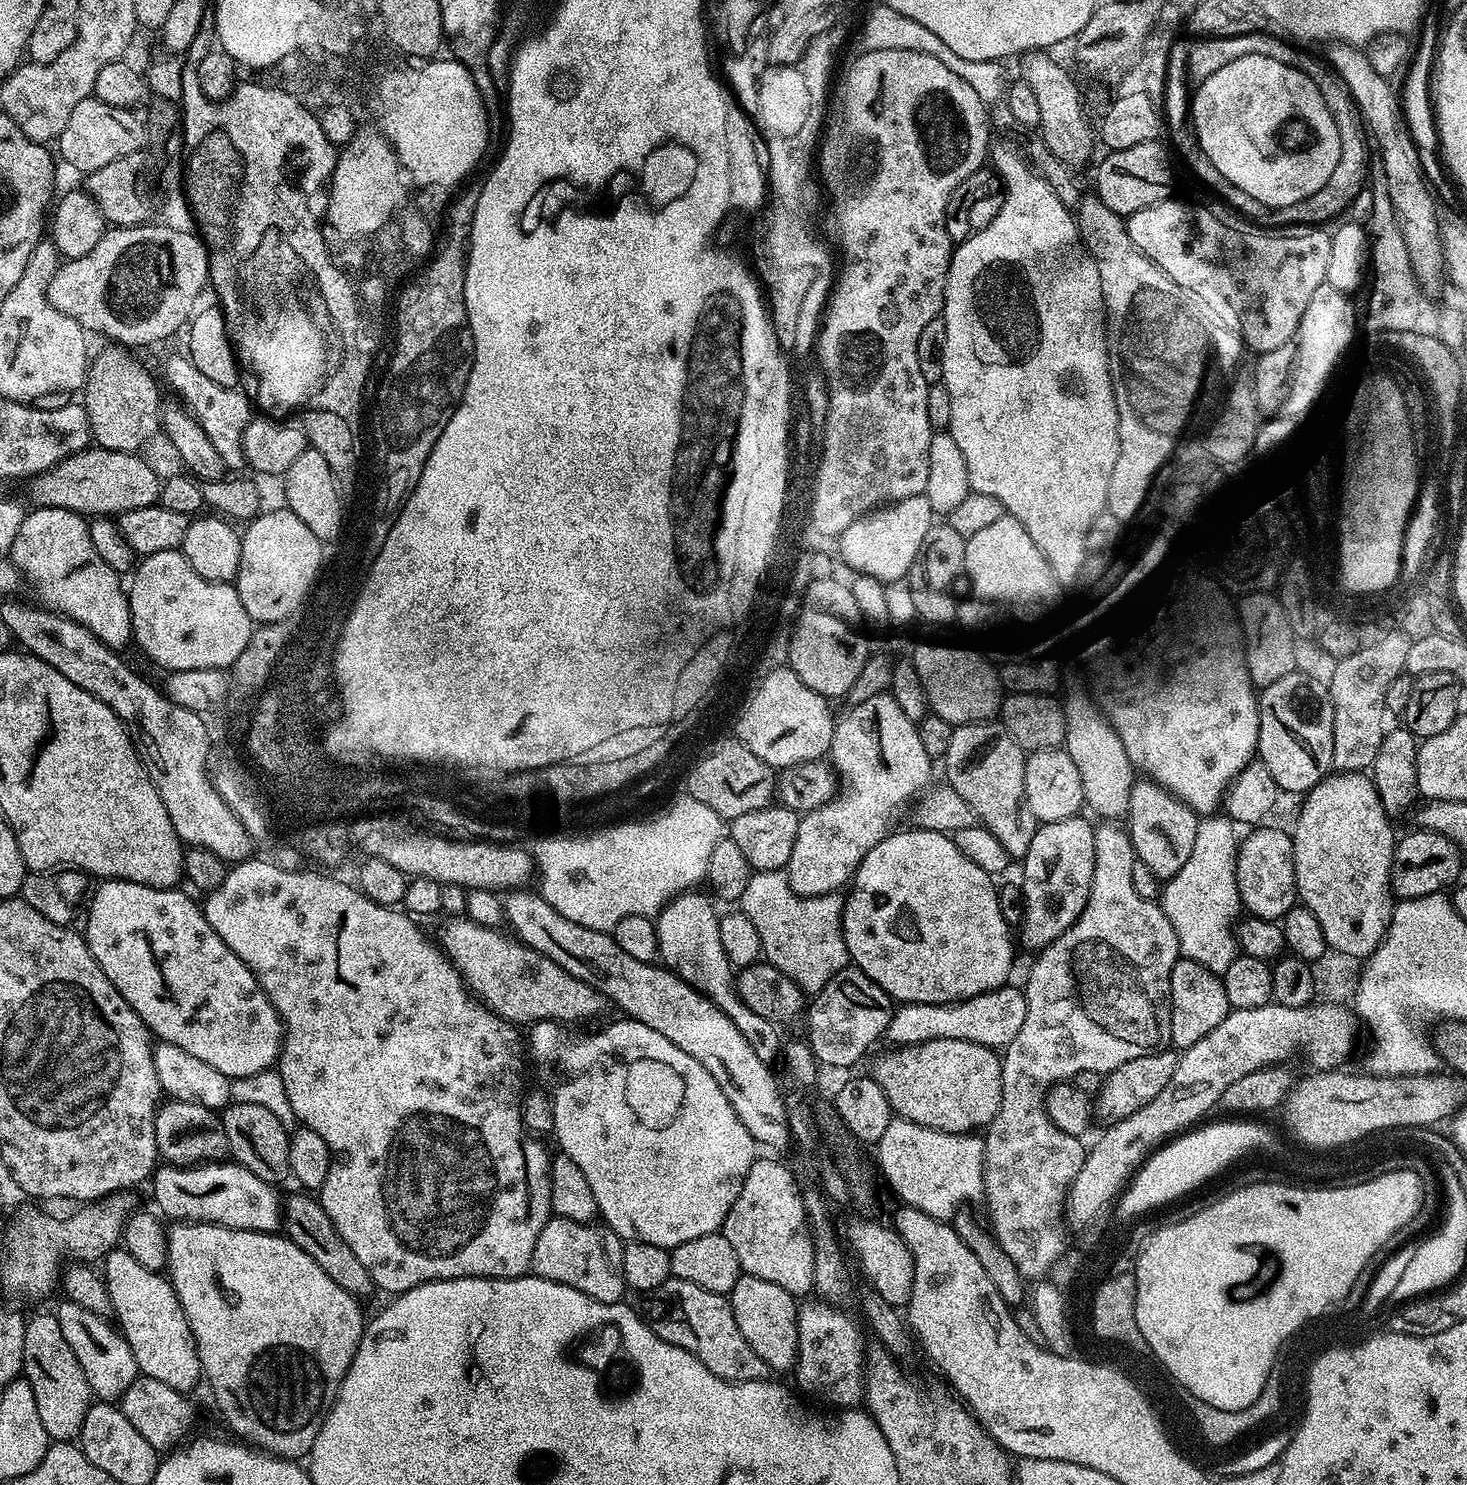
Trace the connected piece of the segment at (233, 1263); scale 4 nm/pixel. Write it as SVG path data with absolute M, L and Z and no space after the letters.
M180 1222L176 1229L168 1232L168 1262L166 1275L171 1280L178 1294L178 1302L182 1302L182 1310L186 1314L186 1322L190 1322L190 1330L194 1334L194 1342L200 1359L200 1371L203 1379L208 1380L208 1388L216 1399L216 1408L220 1416L237 1432L241 1441L263 1450L265 1453L281 1457L293 1462L307 1457L314 1446L314 1438L318 1438L318 1430L322 1430L322 1422L328 1416L332 1403L340 1395L340 1384L346 1378L350 1366L354 1362L354 1354L364 1336L366 1316L360 1313L361 1301L351 1296L306 1250L298 1247L287 1235L271 1232L247 1232L237 1228L224 1228L220 1224L193 1224Z

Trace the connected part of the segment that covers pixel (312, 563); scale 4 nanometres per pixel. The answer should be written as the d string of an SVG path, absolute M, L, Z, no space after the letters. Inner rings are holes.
M279 507L280 508L274 509L273 512L265 512L265 510L261 511L259 515L247 525L249 528L246 530L243 529L240 542L240 545L242 546L242 558L240 559L240 565L238 566L238 574L234 581L234 587L238 594L238 598L242 598L242 606L246 606L246 614L257 625L276 623L280 619L286 618L291 611L300 606L299 599L301 597L304 598L304 588L307 587L308 581L310 581L314 575L318 575L322 572L322 566L320 566L320 548L322 548L321 540L314 534L310 534L310 529L307 528L306 522L302 522L302 518L298 518L298 514L289 512L287 507Z

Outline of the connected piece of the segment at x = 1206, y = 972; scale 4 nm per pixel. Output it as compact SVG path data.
M1187 958L1177 960L1170 974L1170 1002L1172 1044L1180 1050L1194 1046L1194 1042L1202 1042L1202 1038L1206 1038L1206 1034L1210 1034L1218 1022L1228 1017L1230 1011L1223 979L1196 960Z

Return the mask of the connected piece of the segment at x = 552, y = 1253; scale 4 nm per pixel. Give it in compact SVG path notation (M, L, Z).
M553 1215L542 1226L538 1242L534 1242L531 1271L543 1280L570 1286L603 1304L618 1304L626 1293L622 1270L624 1245L620 1235L607 1226L596 1222L579 1224Z

